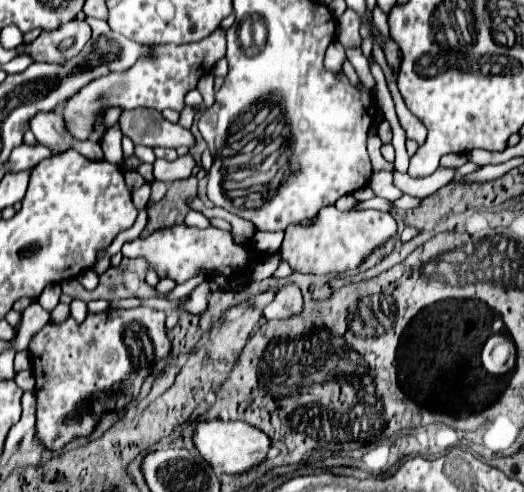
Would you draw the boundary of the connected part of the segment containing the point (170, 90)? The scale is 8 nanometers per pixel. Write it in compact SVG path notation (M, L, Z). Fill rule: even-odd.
M219 26L213 34L199 42L175 46L151 46L151 54L147 58L139 58L131 70L125 70L123 74L107 74L103 78L97 78L95 82L89 82L79 92L75 92L67 102L63 104L63 120L73 134L73 138L87 140L91 134L91 126L97 122L97 114L105 108L155 108L163 112L165 108L181 112L185 108L185 94L193 88L197 88L197 82L203 74L211 72L217 60L225 56L225 30Z

